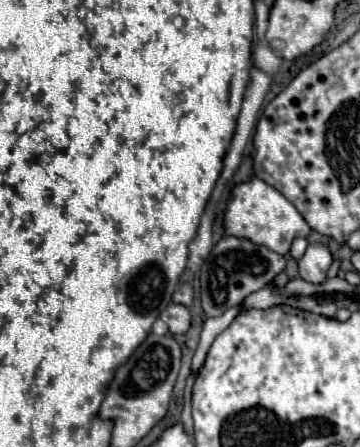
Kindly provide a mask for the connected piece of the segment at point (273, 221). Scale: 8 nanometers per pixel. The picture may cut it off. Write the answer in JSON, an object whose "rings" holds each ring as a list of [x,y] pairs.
{"rings":[[[251,176],[249,182],[237,184],[231,190],[231,198],[225,208],[225,234],[235,238],[247,238],[253,244],[265,246],[281,256],[285,256],[291,248],[291,242],[295,238],[307,238],[311,228],[305,222],[305,218],[299,214],[299,210],[273,186],[267,182]]]}

